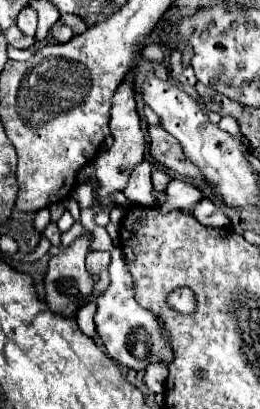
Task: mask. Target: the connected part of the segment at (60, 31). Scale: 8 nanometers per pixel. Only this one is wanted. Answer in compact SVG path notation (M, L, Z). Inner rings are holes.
M59 20L59 22L55 22L55 26L51 28L51 36L53 36L57 42L69 42L69 40L73 38L73 30Z

